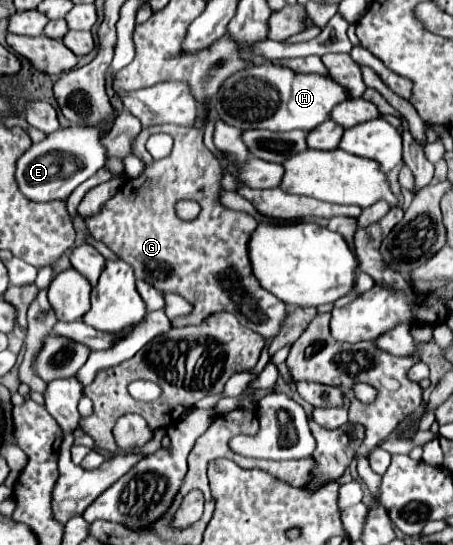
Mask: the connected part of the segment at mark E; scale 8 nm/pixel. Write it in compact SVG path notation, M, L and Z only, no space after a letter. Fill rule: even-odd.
M118 112L112 114L110 124L106 122L100 122L96 126L70 124L68 128L58 128L56 132L48 134L42 142L32 144L30 150L26 150L16 162L16 182L20 192L36 202L56 198L66 200L76 186L88 180L108 160L108 152L102 146L102 138L108 136L108 132L112 130L112 122L116 116Z

